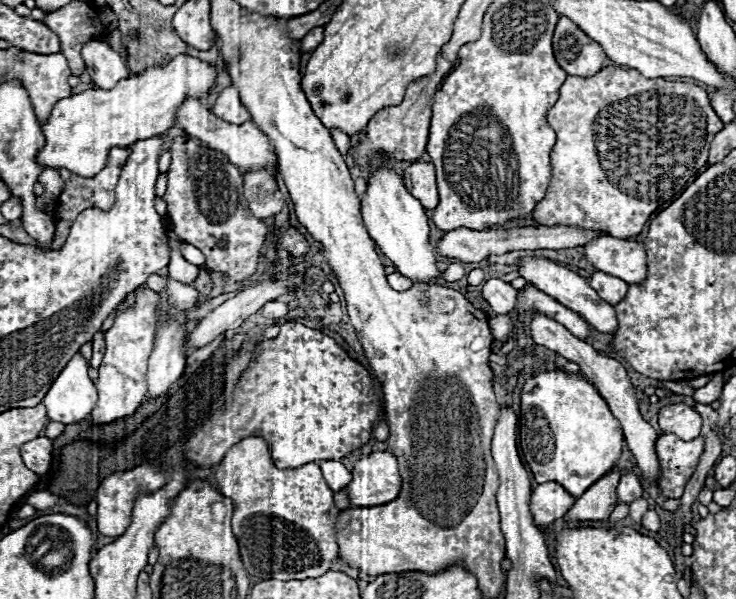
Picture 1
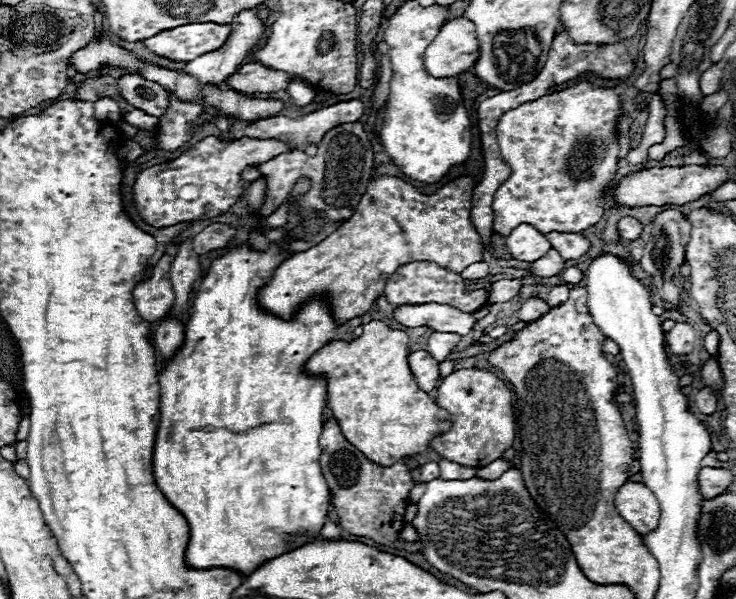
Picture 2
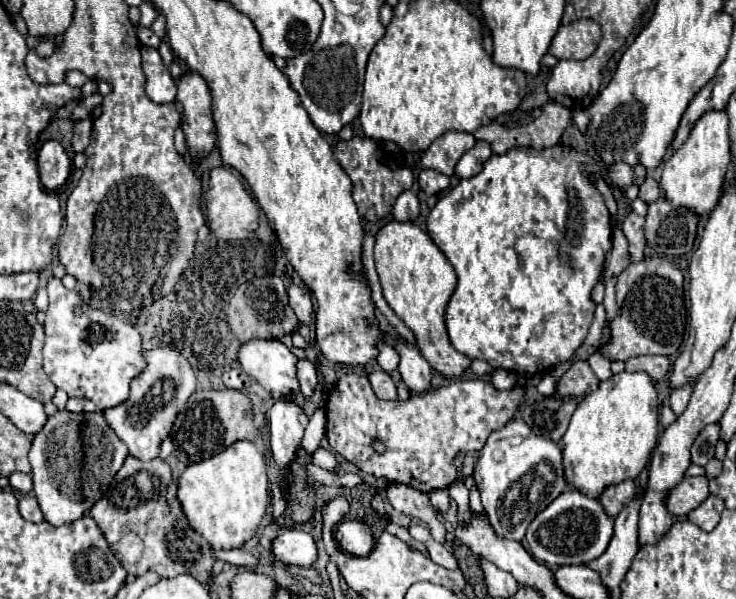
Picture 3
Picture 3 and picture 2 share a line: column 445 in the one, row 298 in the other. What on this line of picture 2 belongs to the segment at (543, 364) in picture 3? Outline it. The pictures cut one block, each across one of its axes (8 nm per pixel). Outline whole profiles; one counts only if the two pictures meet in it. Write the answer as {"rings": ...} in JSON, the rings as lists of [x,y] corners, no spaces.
{"rings":[[[270,244],[268,252],[256,252],[248,246],[240,246],[234,248],[230,252],[226,252],[224,256],[216,258],[212,262],[212,266],[208,268],[206,276],[202,278],[202,282],[198,284],[198,288],[194,290],[194,300],[192,300],[192,312],[190,312],[190,320],[186,324],[186,340],[184,346],[180,348],[180,352],[172,358],[170,364],[166,364],[166,368],[162,370],[160,378],[160,426],[156,432],[156,442],[154,442],[154,456],[152,456],[152,472],[154,472],[154,480],[156,486],[160,488],[160,492],[166,496],[166,500],[188,520],[190,526],[190,542],[186,548],[186,566],[194,568],[194,570],[208,570],[208,568],[228,568],[234,570],[238,574],[242,574],[244,578],[250,576],[258,566],[262,566],[264,562],[290,552],[298,546],[302,546],[304,542],[318,538],[322,526],[328,520],[328,512],[330,512],[330,490],[328,484],[322,476],[320,470],[320,434],[322,434],[322,426],[324,426],[324,408],[326,408],[326,382],[318,380],[314,376],[306,376],[302,366],[306,364],[306,360],[320,350],[324,344],[328,344],[330,340],[350,340],[350,334],[344,334],[338,330],[338,326],[334,324],[328,306],[322,300],[310,300],[306,302],[294,320],[286,322],[278,316],[266,314],[264,310],[258,308],[256,304],[256,292],[272,278],[276,266],[282,262],[284,256],[288,256],[292,252],[286,252],[282,248],[278,248],[276,244]]]}

